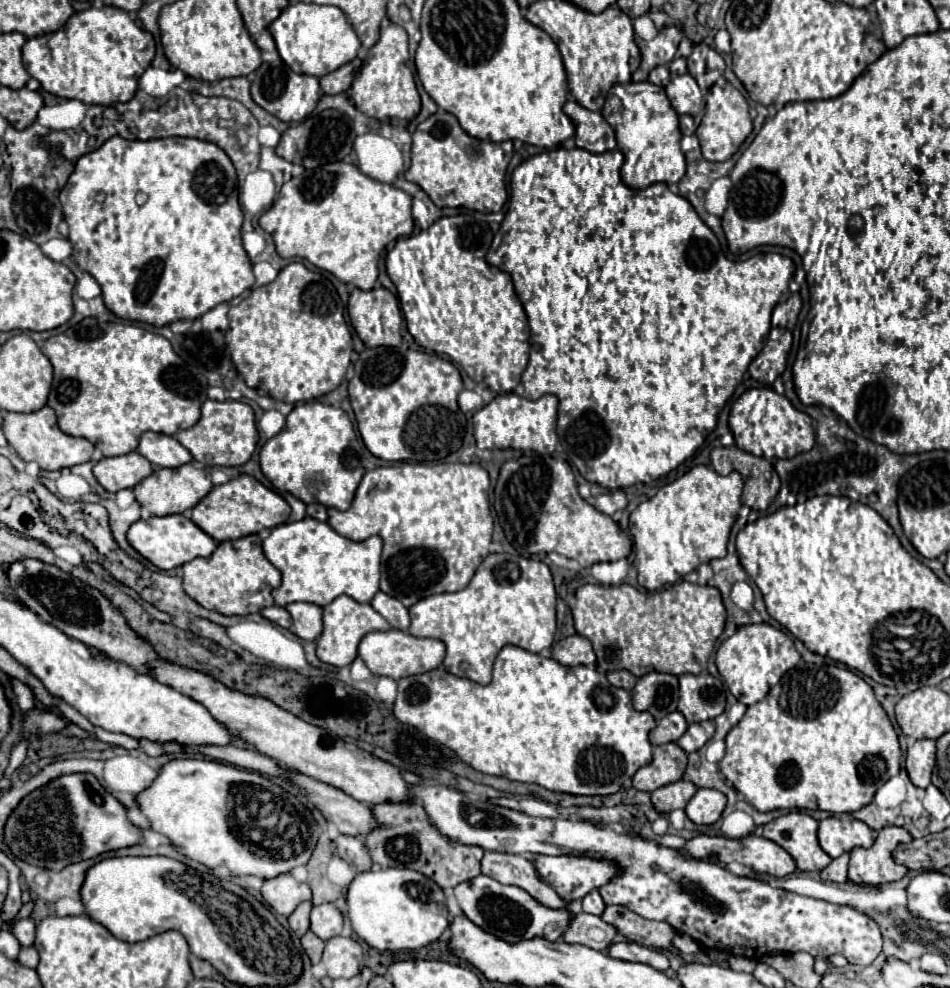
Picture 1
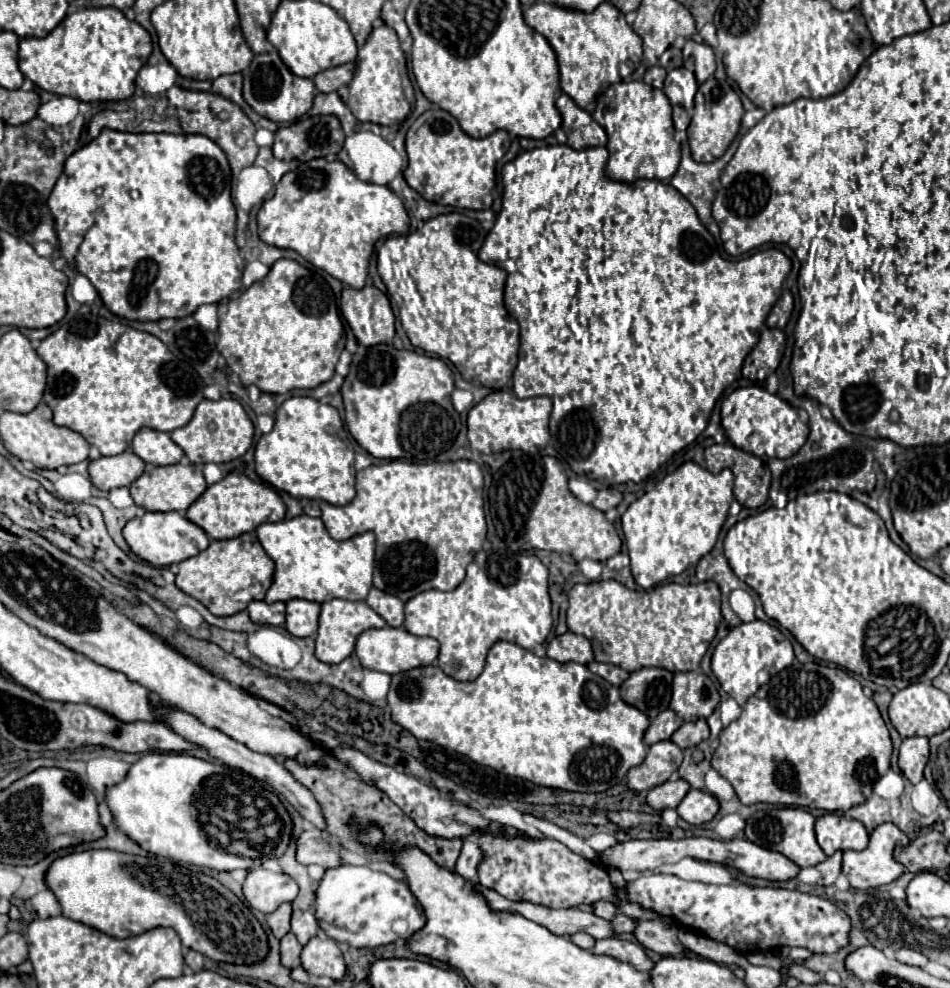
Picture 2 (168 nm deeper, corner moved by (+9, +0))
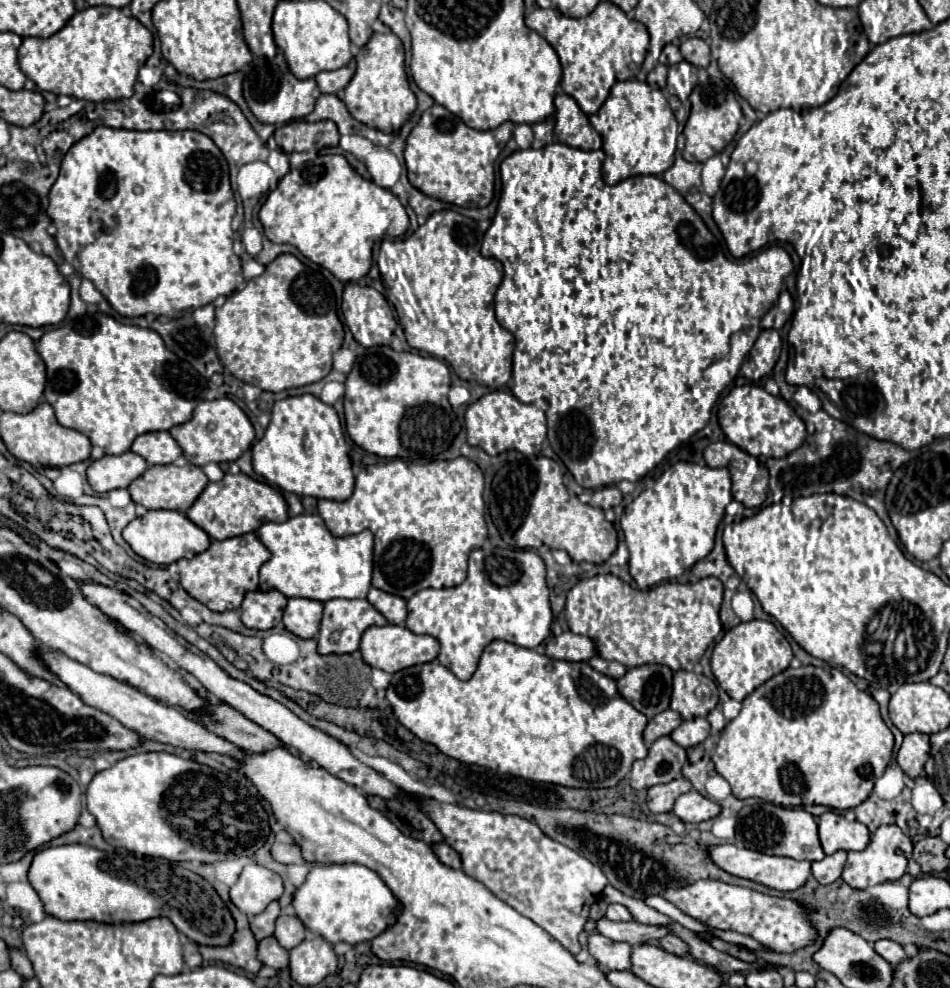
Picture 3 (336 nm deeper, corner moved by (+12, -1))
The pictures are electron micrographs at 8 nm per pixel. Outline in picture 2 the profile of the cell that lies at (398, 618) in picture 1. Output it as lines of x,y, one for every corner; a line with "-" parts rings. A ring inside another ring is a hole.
373,588
365,600
381,618
385,618
385,622
389,626
401,626
405,616
403,616
403,600
399,600
397,596
391,596
379,588

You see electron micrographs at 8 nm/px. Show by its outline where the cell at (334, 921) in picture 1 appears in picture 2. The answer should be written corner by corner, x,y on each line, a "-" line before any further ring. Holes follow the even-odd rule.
309,908
305,912
303,910
293,912
293,916
291,916
291,932
295,934
299,944
307,944
309,938
313,938
317,934
317,930
319,930
319,926
315,922
313,908

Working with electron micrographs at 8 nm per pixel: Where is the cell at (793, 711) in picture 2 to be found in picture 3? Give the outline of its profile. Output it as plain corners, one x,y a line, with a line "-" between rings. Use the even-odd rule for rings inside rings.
802,665
774,675
744,699
740,715
724,727
712,763
738,799
758,797
782,807
826,805
844,811
860,805
870,795
874,781
882,777
892,757
892,749
894,737
870,693
860,691
836,667

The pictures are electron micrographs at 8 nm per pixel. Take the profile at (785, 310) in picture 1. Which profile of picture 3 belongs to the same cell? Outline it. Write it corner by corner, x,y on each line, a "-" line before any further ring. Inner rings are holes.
784,291
780,294
774,307
768,311
761,321
764,329
774,328
780,330
784,324
792,317
794,312
794,301
791,294

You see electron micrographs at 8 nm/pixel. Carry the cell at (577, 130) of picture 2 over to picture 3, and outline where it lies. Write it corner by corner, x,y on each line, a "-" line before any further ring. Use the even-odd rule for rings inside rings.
556,95
556,127
554,135
560,143
576,147
576,149
600,149
602,139
600,133
590,125
586,113
578,107
578,103
570,95

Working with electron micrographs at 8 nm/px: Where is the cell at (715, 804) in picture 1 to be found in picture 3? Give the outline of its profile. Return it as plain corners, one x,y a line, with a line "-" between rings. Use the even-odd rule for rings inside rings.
688,791
680,795
674,803
674,815
680,817
684,823
702,823
720,815
720,805
698,791

